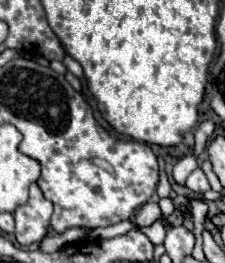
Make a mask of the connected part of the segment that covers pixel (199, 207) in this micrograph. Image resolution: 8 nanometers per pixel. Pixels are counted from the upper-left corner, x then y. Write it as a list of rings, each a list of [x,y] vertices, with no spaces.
[[[188,198],[192,206],[192,216],[194,216],[194,228],[204,230],[204,222],[208,220],[208,204],[202,198]]]

